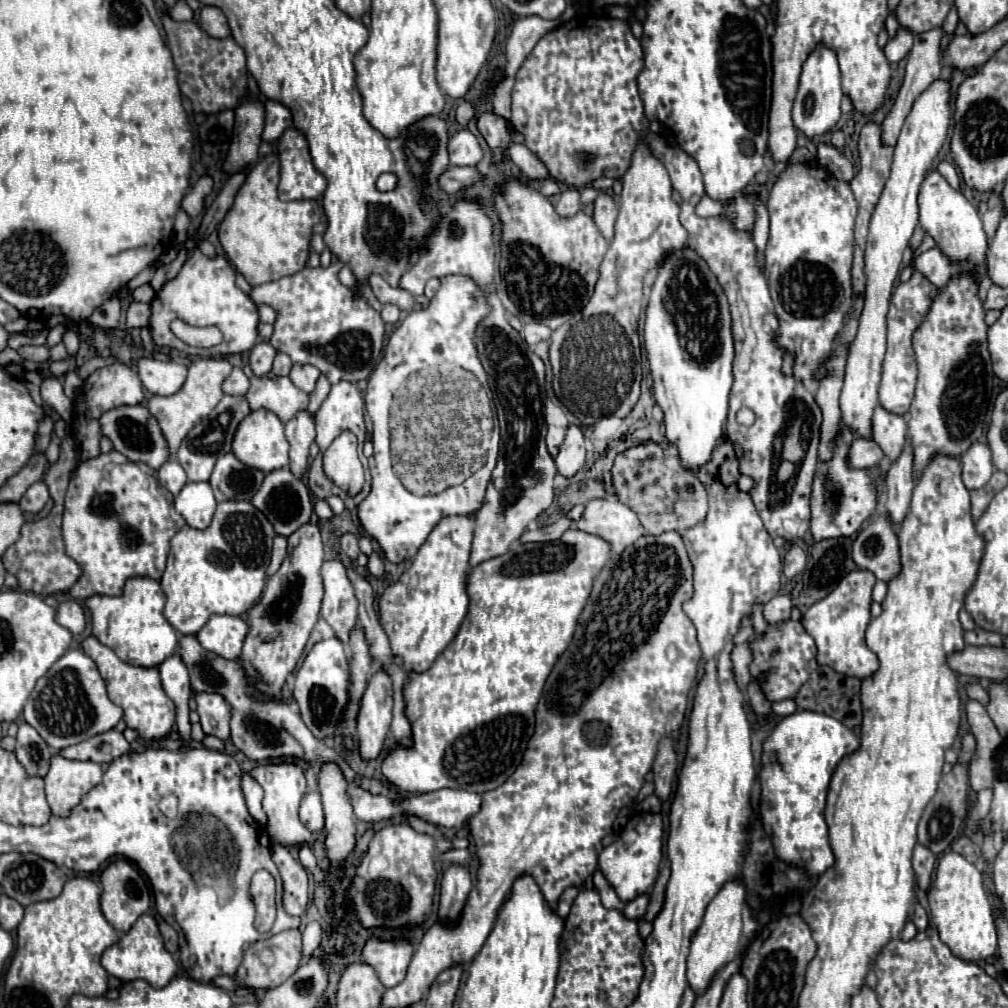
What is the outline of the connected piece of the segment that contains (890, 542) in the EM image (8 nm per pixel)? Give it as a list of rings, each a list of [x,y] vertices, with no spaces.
[[[886,515],[870,521],[854,541],[852,557],[858,567],[868,569],[880,581],[890,581],[900,571],[900,549],[894,525]]]

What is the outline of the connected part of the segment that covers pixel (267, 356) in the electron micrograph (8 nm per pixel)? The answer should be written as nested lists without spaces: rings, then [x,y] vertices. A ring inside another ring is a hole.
[[[268,341],[254,345],[250,351],[250,365],[252,365],[254,375],[268,375],[272,369],[274,357],[276,357],[276,349],[270,347]]]

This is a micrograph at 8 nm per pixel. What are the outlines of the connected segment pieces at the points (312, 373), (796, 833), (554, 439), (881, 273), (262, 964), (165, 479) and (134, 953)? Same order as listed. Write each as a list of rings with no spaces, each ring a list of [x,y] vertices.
[[[294,365],[292,367],[292,371],[290,371],[290,379],[292,379],[292,383],[298,387],[298,389],[302,389],[302,391],[306,391],[306,393],[312,393],[314,391],[314,385],[316,385],[316,381],[318,381],[318,377],[320,377],[322,373],[314,367],[314,365]]]
[[[794,711],[786,715],[762,741],[758,779],[762,787],[760,813],[764,831],[776,855],[786,863],[804,867],[810,877],[818,877],[834,865],[824,821],[826,791],[834,767],[844,755],[858,749],[858,745],[860,741],[852,729],[816,711]]]
[[[550,425],[550,427],[548,427],[546,445],[548,445],[548,451],[550,451],[550,455],[552,455],[552,457],[556,457],[556,455],[558,455],[558,447],[562,445],[564,435],[566,435],[566,429],[562,429],[562,427],[554,427],[554,425]]]
[[[942,79],[934,81],[916,101],[906,117],[902,133],[896,143],[894,163],[890,179],[882,191],[882,197],[874,209],[866,245],[866,301],[860,315],[858,335],[850,345],[850,355],[846,363],[846,377],[840,395],[842,421],[860,437],[872,439],[872,413],[878,405],[878,385],[882,375],[882,359],[886,351],[886,315],[888,301],[892,295],[894,279],[900,269],[902,253],[908,247],[908,241],[918,225],[918,191],[932,169],[940,147],[948,137],[950,125],[950,85]]]
[[[288,929],[288,931],[282,931],[278,935],[272,935],[264,941],[256,941],[244,955],[244,961],[238,969],[238,975],[232,979],[232,977],[214,977],[212,983],[216,987],[222,987],[224,991],[234,991],[236,987],[240,985],[246,985],[246,987],[254,987],[254,989],[274,989],[274,987],[280,987],[300,965],[302,961],[302,935],[298,929]]]
[[[176,459],[166,461],[160,469],[158,469],[158,481],[162,483],[162,487],[166,487],[172,495],[178,495],[180,489],[188,483],[184,469],[180,467],[180,463]]]
[[[150,913],[142,915],[134,927],[112,947],[108,947],[102,953],[102,967],[118,977],[120,981],[134,981],[134,979],[144,979],[146,983],[150,983],[152,987],[166,987],[166,983],[170,983],[170,979],[176,975],[176,961],[172,959],[172,955],[164,949],[164,941],[162,935],[158,931],[158,925],[154,921],[154,917]]]

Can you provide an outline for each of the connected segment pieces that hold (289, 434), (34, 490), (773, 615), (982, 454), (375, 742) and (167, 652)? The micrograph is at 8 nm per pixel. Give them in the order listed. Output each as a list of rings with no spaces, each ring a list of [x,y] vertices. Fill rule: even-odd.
[[[300,411],[294,419],[286,423],[286,439],[290,443],[290,463],[288,469],[294,471],[294,475],[304,475],[308,469],[308,447],[316,437],[314,431],[314,419],[308,411]]]
[[[38,481],[38,483],[34,483],[34,485],[28,487],[26,495],[20,499],[18,505],[20,505],[22,511],[26,511],[26,513],[38,513],[38,511],[46,505],[48,499],[50,499],[50,495],[48,495],[46,483],[44,483],[44,481]]]
[[[776,595],[774,599],[770,599],[764,605],[764,619],[768,623],[780,623],[786,621],[790,617],[790,609],[792,609],[792,601],[788,595]]]
[[[974,443],[962,457],[962,481],[966,489],[980,489],[992,477],[992,457],[990,449],[984,443]]]
[[[378,667],[370,677],[358,713],[358,751],[366,761],[376,759],[384,749],[392,721],[392,679]]]
[[[132,577],[132,579],[128,579],[128,583],[124,587],[124,593],[120,597],[98,597],[96,595],[96,597],[86,601],[86,605],[92,611],[92,631],[94,631],[94,637],[102,645],[114,649],[116,655],[124,663],[130,663],[130,665],[136,665],[136,667],[158,667],[164,659],[168,659],[176,651],[176,643],[178,643],[176,631],[162,615],[164,603],[166,603],[166,597],[162,595],[160,583],[154,581],[154,579],[146,579],[146,577]]]

